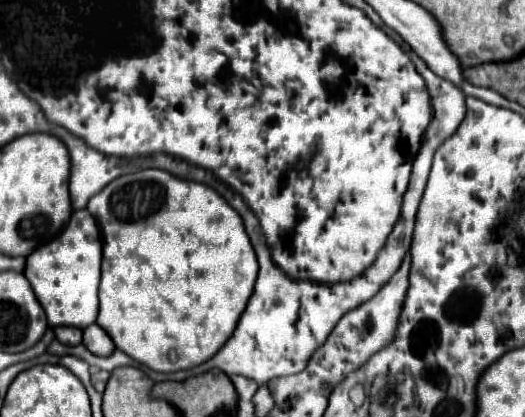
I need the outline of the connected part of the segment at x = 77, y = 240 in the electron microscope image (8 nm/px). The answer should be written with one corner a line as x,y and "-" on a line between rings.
86,209
74,211
66,225
66,231
62,231
60,237
28,255
24,275
30,281
36,299
46,311
49,327
70,326
85,329
96,321
101,259
100,229

